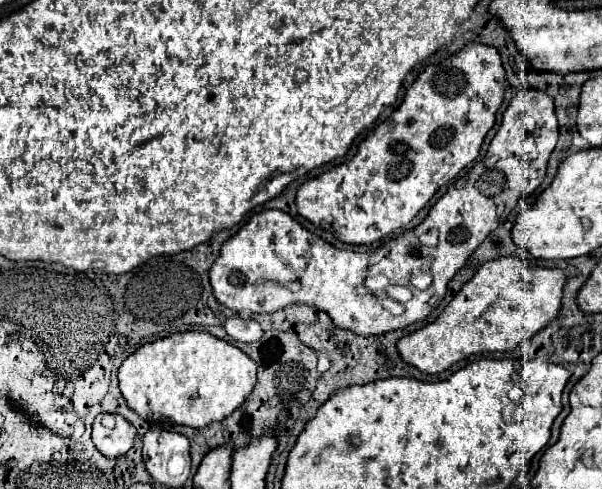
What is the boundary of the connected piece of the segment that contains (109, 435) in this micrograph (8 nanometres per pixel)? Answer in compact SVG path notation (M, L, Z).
M103 413L97 415L93 421L93 433L91 433L93 445L109 459L125 455L133 447L135 435L137 435L135 427L121 415Z

